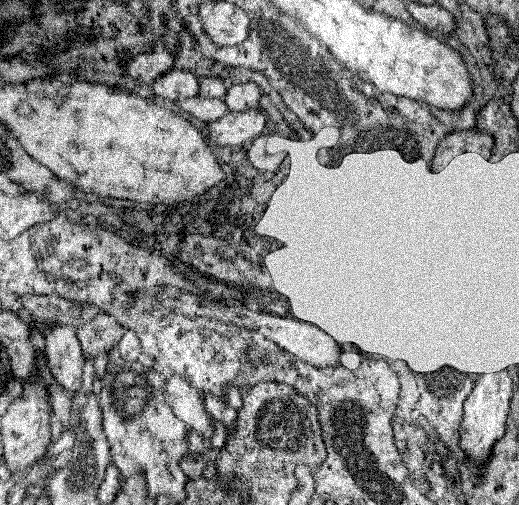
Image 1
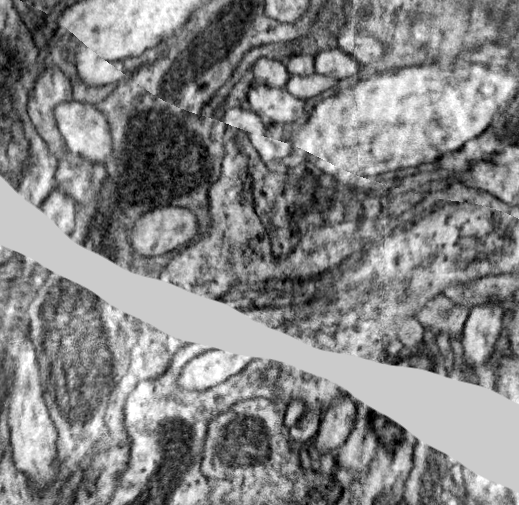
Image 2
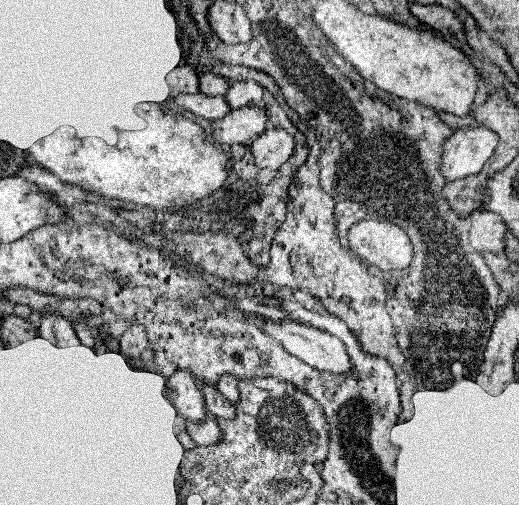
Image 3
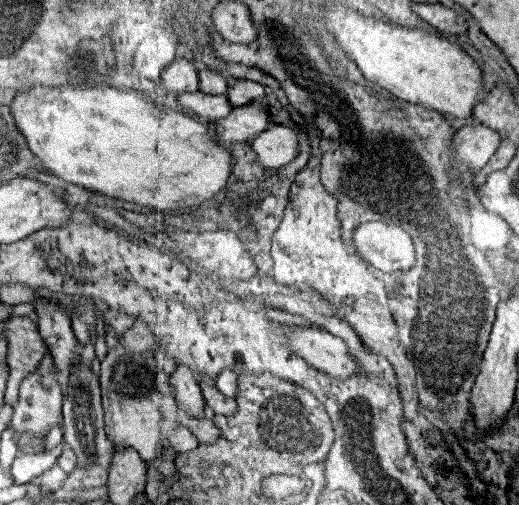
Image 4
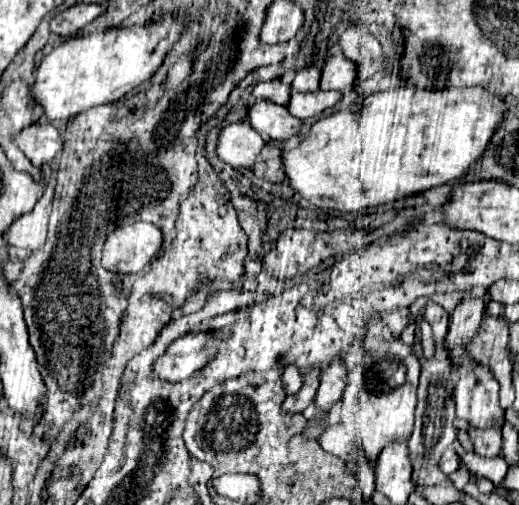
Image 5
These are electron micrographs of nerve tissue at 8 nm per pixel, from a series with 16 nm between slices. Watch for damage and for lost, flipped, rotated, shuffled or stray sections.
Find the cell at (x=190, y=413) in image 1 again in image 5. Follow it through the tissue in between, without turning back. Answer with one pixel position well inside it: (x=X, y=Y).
(x=333, y=379)

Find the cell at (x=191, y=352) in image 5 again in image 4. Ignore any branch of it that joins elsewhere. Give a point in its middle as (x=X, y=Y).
(x=323, y=352)

